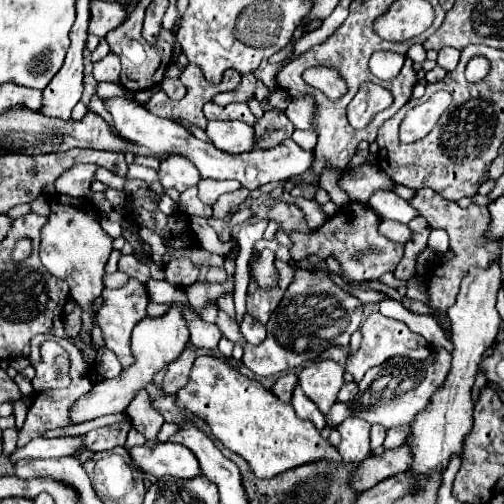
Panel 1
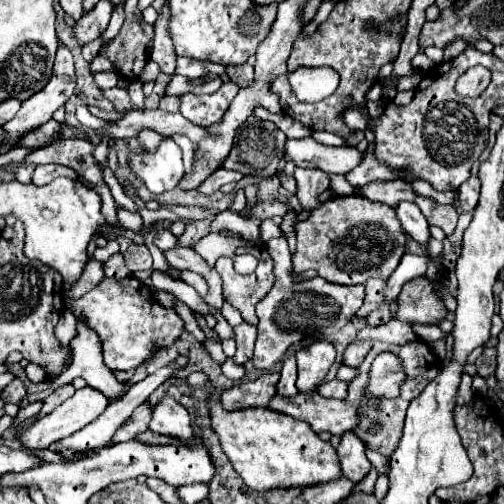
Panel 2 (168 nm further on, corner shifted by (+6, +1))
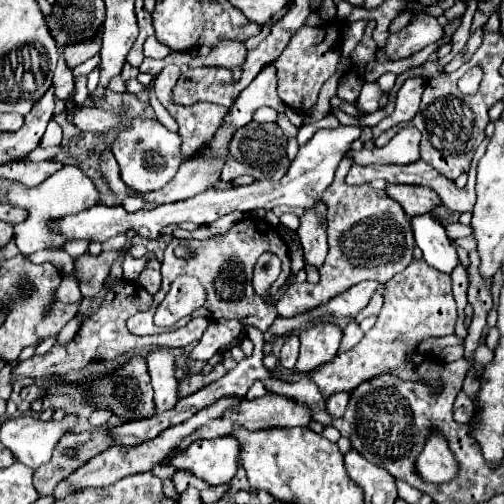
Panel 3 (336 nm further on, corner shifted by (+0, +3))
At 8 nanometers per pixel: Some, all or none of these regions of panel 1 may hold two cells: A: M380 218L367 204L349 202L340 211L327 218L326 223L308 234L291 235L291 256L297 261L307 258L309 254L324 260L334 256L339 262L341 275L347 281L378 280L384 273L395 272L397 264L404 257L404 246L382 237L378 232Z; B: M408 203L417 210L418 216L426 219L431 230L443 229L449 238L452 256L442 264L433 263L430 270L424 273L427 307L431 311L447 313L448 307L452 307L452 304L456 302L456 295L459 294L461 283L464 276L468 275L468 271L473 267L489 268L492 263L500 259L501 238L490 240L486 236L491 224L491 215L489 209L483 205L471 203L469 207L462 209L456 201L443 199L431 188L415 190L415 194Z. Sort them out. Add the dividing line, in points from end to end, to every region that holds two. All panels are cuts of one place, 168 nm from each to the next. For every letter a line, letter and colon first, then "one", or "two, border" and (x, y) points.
A: one
B: one

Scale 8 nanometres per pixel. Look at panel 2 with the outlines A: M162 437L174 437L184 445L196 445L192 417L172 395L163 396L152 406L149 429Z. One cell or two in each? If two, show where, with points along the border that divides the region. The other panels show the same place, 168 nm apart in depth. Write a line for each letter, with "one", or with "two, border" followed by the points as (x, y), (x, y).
A: one

